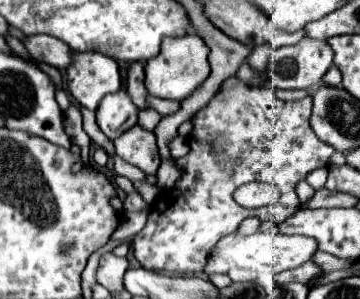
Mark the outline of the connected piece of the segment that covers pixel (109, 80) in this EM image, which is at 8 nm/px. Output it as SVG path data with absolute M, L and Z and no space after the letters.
M78 54L68 68L68 90L76 102L88 110L96 110L100 100L122 88L118 64L102 54Z

